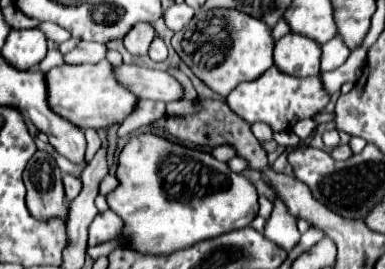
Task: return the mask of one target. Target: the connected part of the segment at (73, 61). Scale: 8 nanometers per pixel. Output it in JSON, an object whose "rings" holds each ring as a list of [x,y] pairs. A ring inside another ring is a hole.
{"rings":[[[81,41],[71,53],[65,55],[65,63],[69,65],[81,65],[81,63],[99,63],[105,59],[107,47],[103,43],[93,41]]]}

